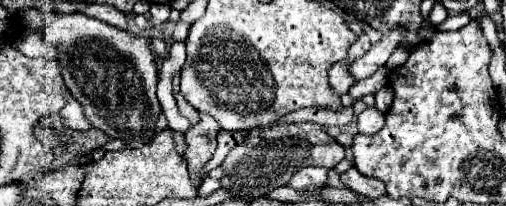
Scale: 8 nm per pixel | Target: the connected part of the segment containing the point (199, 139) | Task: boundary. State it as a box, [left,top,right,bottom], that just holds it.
[183,112,219,180]

